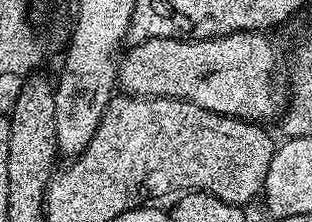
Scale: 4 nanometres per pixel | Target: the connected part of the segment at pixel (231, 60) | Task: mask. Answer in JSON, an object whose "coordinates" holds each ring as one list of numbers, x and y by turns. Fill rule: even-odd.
{"coordinates":[[261,31,232,33,210,41,156,37,132,46,120,58,117,85,131,97,174,97,224,117,276,122,287,108,287,89,277,85,277,49,265,37]]}

